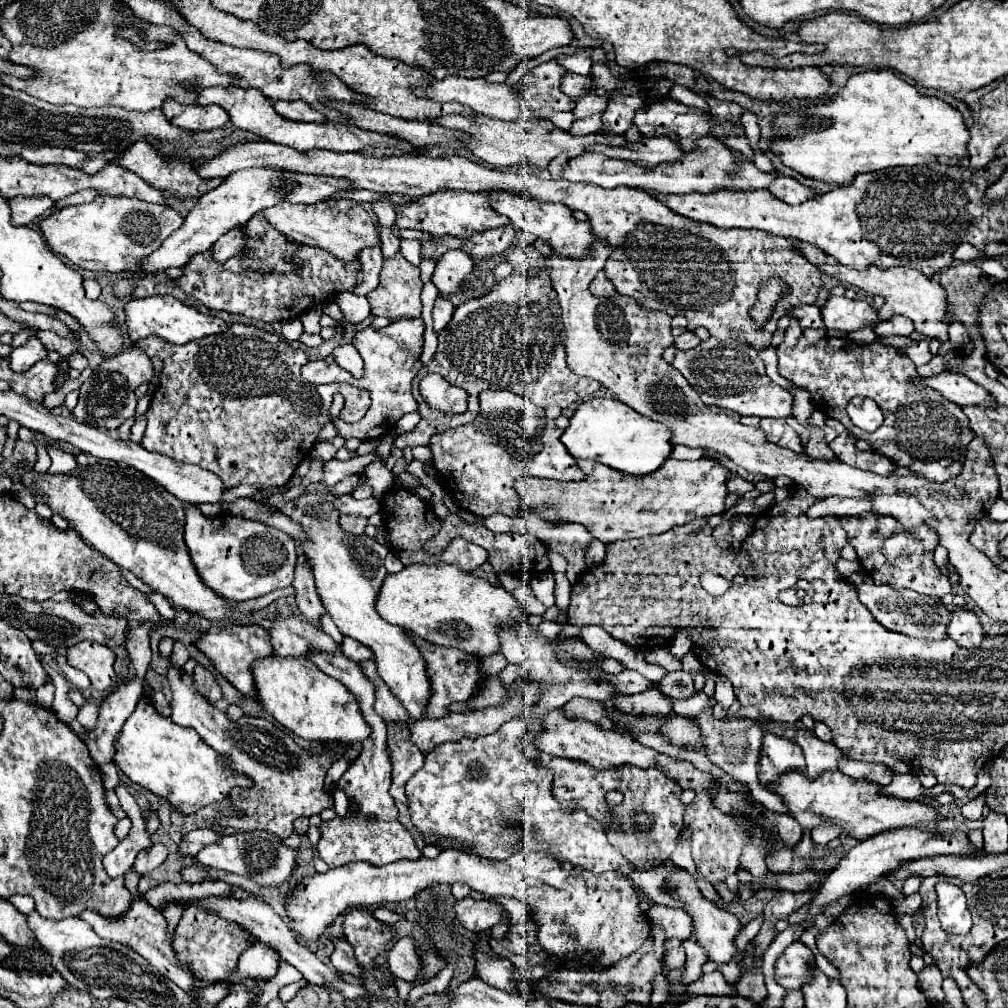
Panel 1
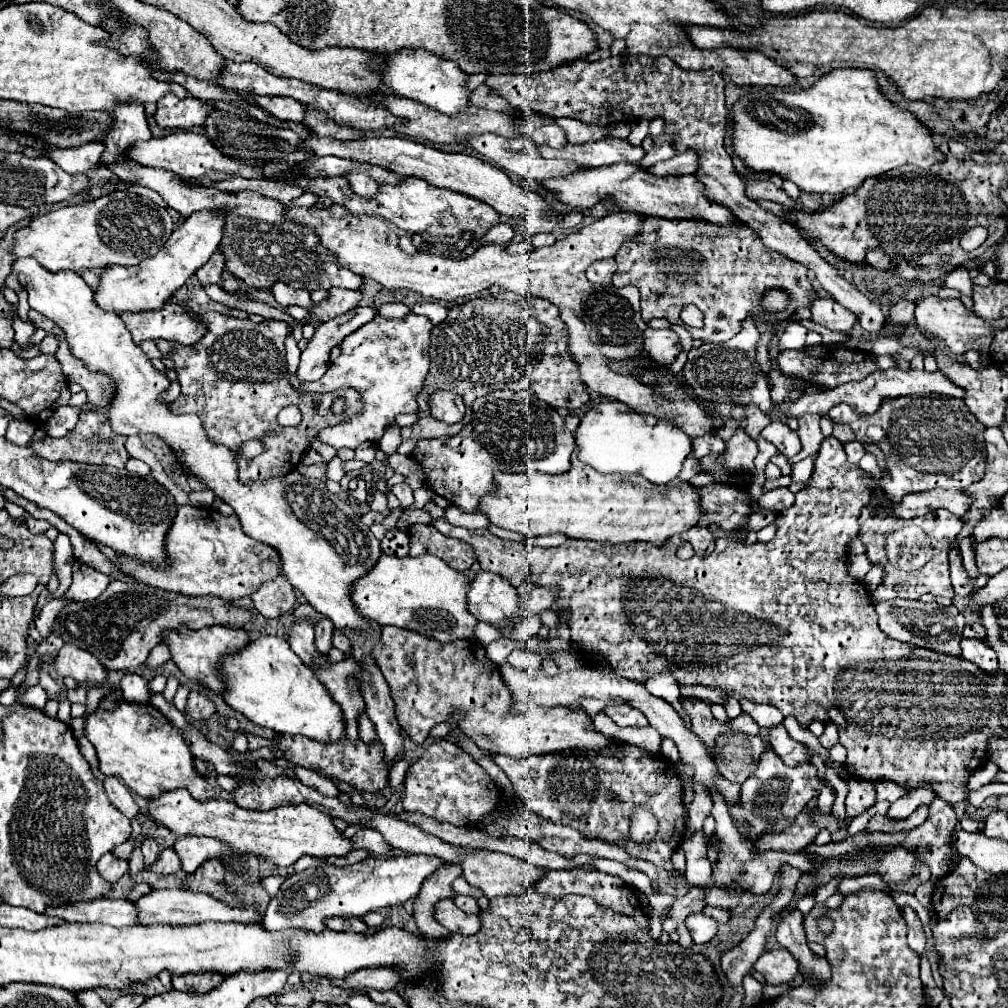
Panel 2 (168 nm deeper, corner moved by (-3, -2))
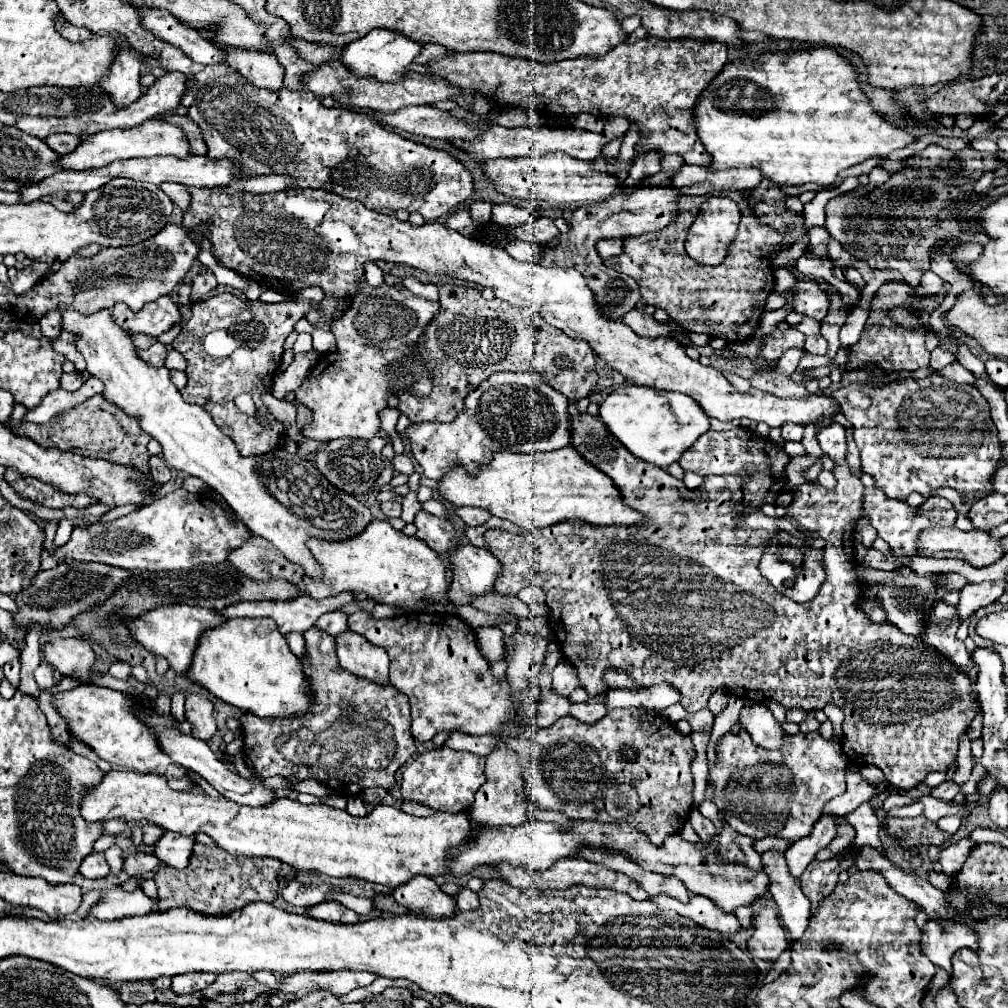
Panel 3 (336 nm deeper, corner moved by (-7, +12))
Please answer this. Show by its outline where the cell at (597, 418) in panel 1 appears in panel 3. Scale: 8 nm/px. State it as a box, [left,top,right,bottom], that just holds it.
[599,384,709,470]

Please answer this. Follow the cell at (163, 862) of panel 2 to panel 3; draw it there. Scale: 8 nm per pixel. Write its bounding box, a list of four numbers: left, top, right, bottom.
[123,852,161,878]

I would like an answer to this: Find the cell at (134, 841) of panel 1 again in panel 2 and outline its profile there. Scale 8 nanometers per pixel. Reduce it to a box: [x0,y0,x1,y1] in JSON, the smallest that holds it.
[97,852,129,882]

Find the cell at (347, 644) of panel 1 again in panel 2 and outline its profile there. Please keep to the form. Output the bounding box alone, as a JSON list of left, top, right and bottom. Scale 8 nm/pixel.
[333,630,351,656]

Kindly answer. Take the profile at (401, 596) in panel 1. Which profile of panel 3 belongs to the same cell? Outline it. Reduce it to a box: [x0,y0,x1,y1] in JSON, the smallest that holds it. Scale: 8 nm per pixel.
[303,520,451,610]

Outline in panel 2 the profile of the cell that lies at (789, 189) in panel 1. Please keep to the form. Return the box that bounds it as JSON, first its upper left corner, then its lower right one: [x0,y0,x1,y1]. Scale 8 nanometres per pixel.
[747,180,797,208]

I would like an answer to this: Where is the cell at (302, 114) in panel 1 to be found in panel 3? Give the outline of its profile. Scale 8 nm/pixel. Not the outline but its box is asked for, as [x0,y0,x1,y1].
[225,46,283,90]

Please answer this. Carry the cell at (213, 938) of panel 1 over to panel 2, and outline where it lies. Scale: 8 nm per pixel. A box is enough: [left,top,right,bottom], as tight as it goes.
[173,974,223,994]

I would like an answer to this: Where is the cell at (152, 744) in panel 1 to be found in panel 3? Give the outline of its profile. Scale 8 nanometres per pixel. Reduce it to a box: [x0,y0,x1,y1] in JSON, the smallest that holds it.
[53,684,193,790]

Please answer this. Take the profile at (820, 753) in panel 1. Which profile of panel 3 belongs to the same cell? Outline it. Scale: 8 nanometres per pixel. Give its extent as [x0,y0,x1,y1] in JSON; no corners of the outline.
[739,704,785,748]

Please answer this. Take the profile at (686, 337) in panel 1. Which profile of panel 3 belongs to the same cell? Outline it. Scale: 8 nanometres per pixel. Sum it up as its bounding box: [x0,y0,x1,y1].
[623,308,669,338]

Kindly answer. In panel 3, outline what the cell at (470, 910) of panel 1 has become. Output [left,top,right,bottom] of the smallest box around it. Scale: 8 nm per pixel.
[391,876,457,918]

